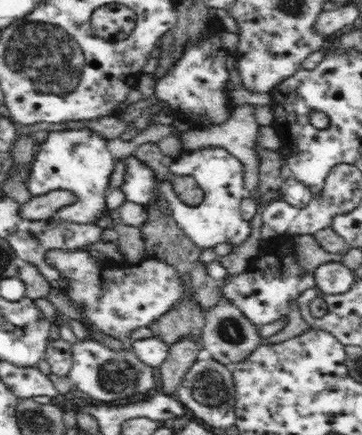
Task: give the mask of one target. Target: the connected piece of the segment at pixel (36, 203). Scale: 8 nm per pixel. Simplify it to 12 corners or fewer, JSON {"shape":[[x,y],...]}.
{"shape":[[65,190],[31,197],[19,205],[28,221],[51,219],[56,210],[74,202]]}

